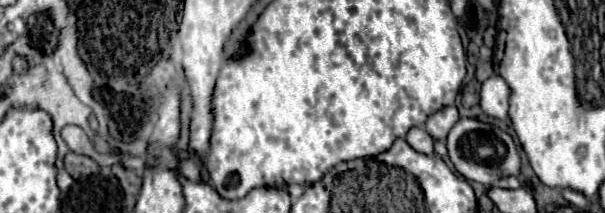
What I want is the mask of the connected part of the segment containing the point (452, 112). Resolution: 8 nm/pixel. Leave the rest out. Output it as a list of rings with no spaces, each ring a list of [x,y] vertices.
[[[450,105],[446,109],[440,109],[436,113],[432,113],[426,121],[426,131],[434,137],[434,139],[446,139],[448,131],[452,129],[452,125],[458,121],[458,109],[456,105]]]

